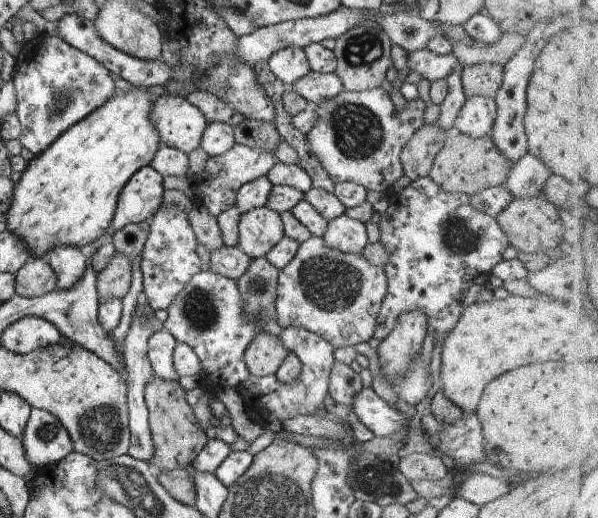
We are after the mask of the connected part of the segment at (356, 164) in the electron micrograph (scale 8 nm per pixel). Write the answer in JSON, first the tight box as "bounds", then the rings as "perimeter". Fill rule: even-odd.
{"bounds":[305,86,426,192],"perimeter":[[[379,86],[362,92],[343,89],[334,98],[314,106],[317,119],[305,138],[334,184],[355,182],[367,191],[385,192],[404,175],[399,155],[415,130],[424,124],[426,106],[421,98],[408,101],[406,108],[397,111],[389,94]]]}

